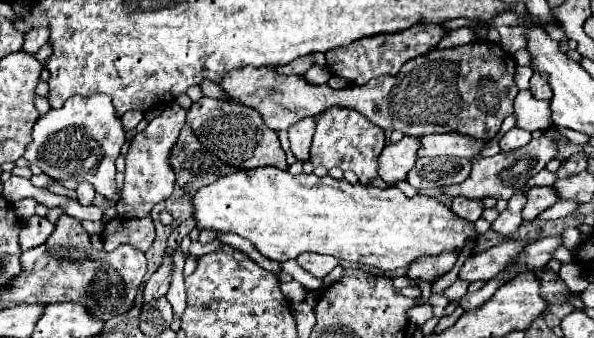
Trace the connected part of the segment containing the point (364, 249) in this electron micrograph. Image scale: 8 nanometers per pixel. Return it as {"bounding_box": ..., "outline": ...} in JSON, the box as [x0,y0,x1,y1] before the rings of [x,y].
{"bounding_box":[194,166,480,272],"outline":[[[274,166],[240,170],[198,190],[194,196],[194,218],[200,230],[210,228],[216,232],[234,232],[250,240],[262,256],[276,262],[292,260],[302,252],[314,252],[328,254],[338,260],[376,266],[384,272],[408,268],[410,262],[418,260],[420,256],[438,256],[450,250],[462,252],[468,240],[476,242],[480,236],[472,222],[456,216],[446,204],[432,196],[416,194],[414,198],[406,198],[396,186],[376,188],[370,184],[362,186],[360,182],[348,184],[344,178],[318,178],[316,174],[292,176],[288,170],[278,170]]]}

